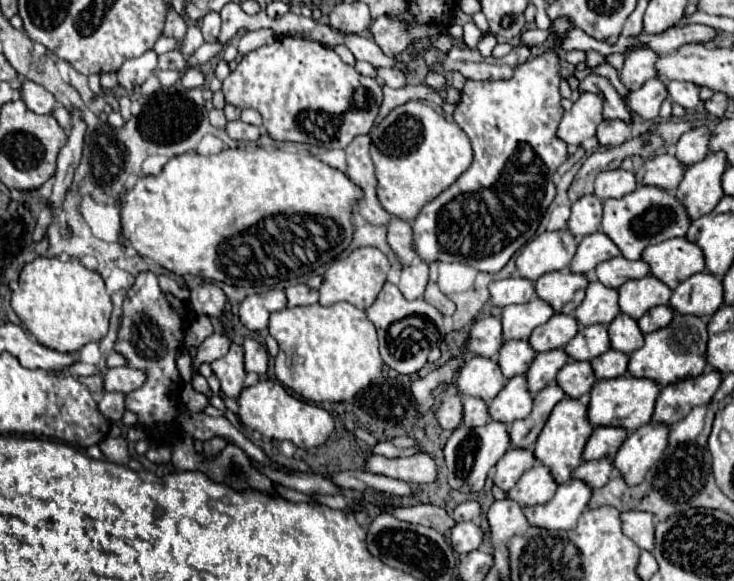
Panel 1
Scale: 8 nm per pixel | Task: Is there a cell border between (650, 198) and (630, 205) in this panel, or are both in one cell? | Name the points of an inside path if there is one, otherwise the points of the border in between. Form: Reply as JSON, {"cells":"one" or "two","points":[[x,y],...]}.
{"cells":"one","points":[[641,205]]}

